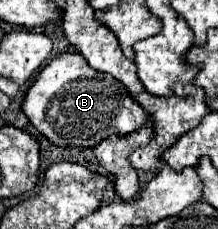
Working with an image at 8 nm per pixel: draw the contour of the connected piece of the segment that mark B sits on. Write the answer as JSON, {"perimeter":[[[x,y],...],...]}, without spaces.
{"perimeter":[[[76,51],[56,55],[28,89],[22,109],[34,127],[60,147],[96,147],[110,135],[128,135],[138,127],[152,127],[154,117],[114,79],[94,71]]]}

